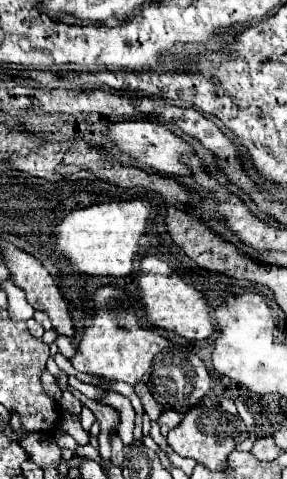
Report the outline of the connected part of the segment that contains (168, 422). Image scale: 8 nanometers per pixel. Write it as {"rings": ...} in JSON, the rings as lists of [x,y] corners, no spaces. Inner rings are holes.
{"rings":[[[163,410],[163,414],[159,416],[159,426],[161,426],[161,434],[167,436],[169,430],[173,430],[179,422],[183,420],[183,414],[177,412],[177,410]]]}

